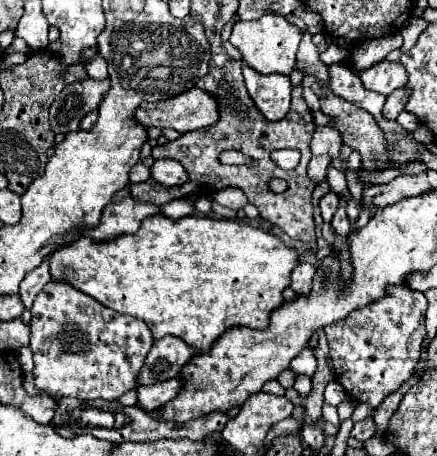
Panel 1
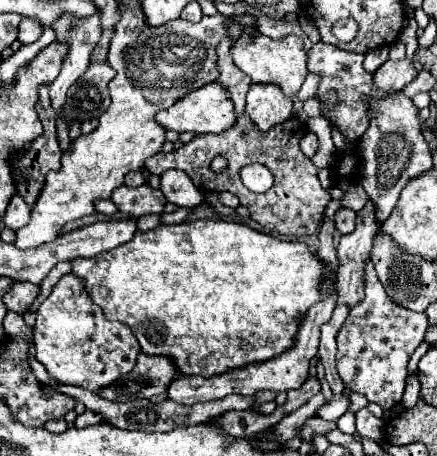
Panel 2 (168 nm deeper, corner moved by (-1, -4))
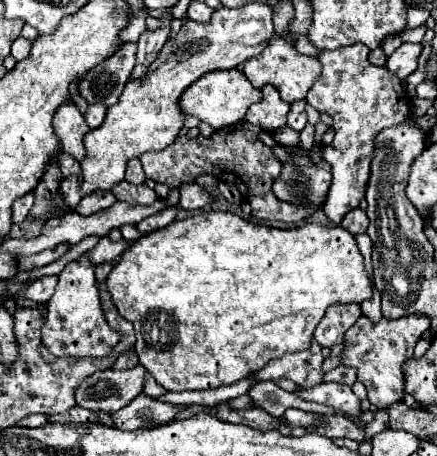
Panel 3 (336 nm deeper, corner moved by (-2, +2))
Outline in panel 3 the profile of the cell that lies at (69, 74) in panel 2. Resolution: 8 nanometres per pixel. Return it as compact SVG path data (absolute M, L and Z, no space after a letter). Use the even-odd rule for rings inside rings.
M64 102L58 106L58 112L54 114L54 132L60 138L62 152L70 154L76 160L84 158L84 144L82 136L88 132L88 124L84 116L78 112L76 104Z

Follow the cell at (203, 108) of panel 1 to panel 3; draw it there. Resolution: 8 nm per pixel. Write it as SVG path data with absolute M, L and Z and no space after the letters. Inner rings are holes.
M232 68L232 70L218 70L214 74L202 76L198 82L194 82L182 96L180 96L180 110L188 116L196 116L200 122L210 124L214 130L232 126L236 122L242 122L246 116L246 110L262 98L262 92L256 90L246 76Z

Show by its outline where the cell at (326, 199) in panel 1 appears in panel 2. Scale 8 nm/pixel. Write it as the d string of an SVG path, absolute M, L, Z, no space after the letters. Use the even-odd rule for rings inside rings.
M341 208L335 214L335 224L341 234L351 234L355 228L355 212L351 208Z

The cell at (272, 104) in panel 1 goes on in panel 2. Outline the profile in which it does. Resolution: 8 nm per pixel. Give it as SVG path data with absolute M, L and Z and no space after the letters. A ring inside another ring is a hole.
M251 84L245 114L257 122L259 130L269 130L293 116L293 100L281 94L275 84Z

